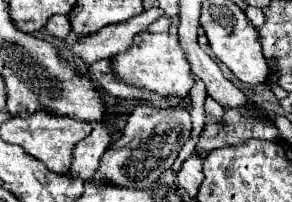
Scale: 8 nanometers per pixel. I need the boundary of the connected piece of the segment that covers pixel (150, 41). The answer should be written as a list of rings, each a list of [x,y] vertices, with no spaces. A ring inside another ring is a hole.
[[[140,33],[134,37],[134,45],[126,49],[126,53],[120,53],[114,57],[114,73],[124,83],[132,83],[150,91],[156,91],[160,95],[172,95],[172,97],[190,97],[190,89],[196,81],[196,75],[190,69],[190,63],[186,61],[184,49],[178,43],[178,37],[172,33]]]

